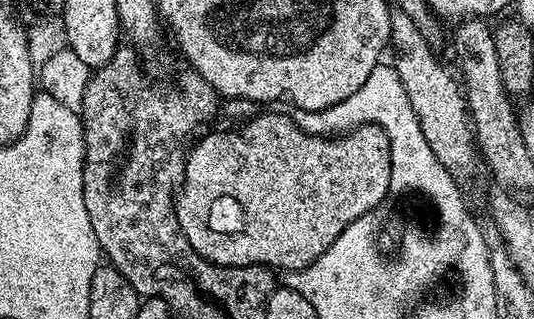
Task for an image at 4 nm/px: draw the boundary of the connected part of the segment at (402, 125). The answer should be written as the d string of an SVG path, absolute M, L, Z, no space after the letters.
M379 65L368 73L368 81L352 93L352 97L344 97L336 105L319 111L305 111L296 106L291 106L288 111L290 120L306 133L313 135L325 135L333 137L347 131L355 131L365 123L375 123L388 133L390 152L392 153L392 167L395 175L416 176L423 174L424 168L430 169L435 166L435 159L428 155L424 133L420 129L420 121L412 109L412 101L408 101L408 93L398 76L397 66Z

